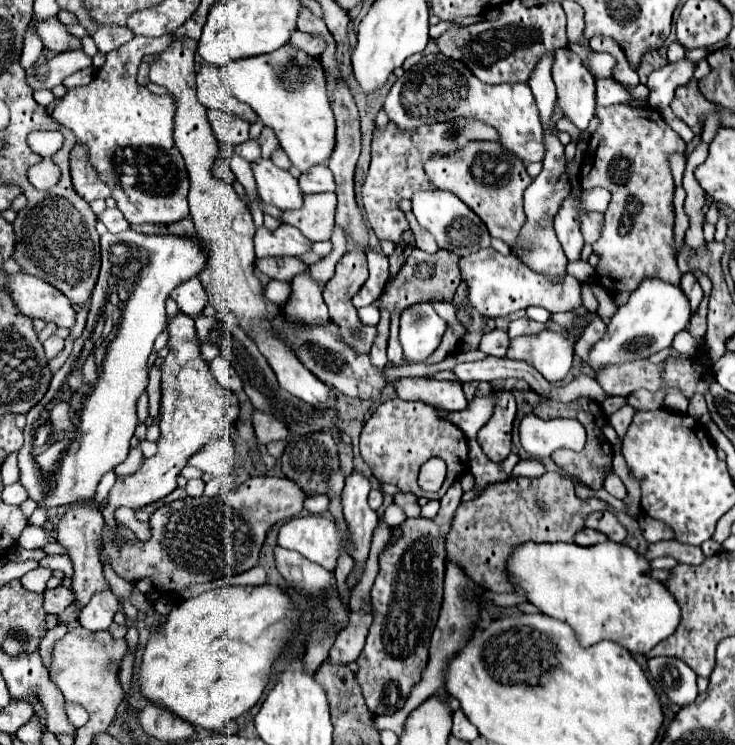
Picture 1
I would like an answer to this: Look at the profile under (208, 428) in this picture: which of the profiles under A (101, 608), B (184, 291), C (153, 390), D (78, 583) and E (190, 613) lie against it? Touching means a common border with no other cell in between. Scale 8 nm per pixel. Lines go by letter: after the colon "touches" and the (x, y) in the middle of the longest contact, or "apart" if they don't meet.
A: apart
B: touches (186, 314)
C: touches (160, 391)
D: touches (102, 517)
E: apart

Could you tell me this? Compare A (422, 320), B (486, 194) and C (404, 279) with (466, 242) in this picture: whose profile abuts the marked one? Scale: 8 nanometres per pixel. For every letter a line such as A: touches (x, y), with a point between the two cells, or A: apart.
A: apart
B: touches (467, 206)
C: touches (449, 251)

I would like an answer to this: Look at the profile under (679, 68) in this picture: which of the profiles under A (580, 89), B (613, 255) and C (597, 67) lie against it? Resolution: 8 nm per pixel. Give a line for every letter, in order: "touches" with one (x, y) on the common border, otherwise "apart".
A: apart
B: touches (653, 107)
C: apart

